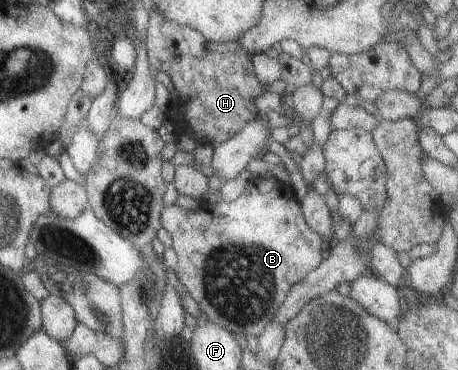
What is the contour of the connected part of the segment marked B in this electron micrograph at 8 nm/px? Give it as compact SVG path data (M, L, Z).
M259 177L251 179L239 197L230 203L204 204L193 213L175 204L161 209L160 225L171 236L171 249L176 256L175 276L197 303L201 311L198 320L205 317L230 333L257 337L271 322L271 315L293 283L303 279L322 261L325 247L321 237L305 224L298 201L284 198L282 185L273 177Z

